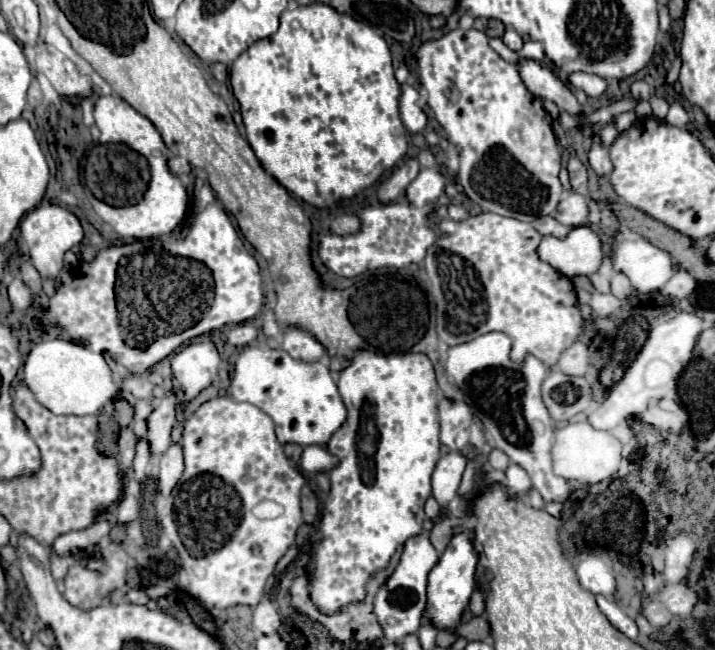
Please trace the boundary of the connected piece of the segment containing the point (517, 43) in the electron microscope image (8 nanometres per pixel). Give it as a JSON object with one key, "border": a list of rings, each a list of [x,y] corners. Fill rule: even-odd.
{"border":[[[505,28],[505,34],[503,34],[503,38],[501,38],[511,50],[515,50],[515,52],[519,52],[521,50],[521,46],[523,46],[523,40],[521,40],[521,36],[513,30],[513,28]]]}

